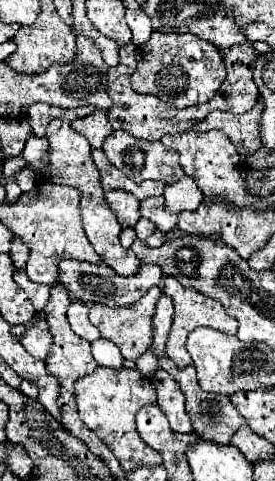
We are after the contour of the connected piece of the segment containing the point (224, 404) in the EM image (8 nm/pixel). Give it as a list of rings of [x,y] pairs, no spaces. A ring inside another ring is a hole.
[[[162,354],[162,370],[166,370],[168,374],[172,374],[172,378],[180,384],[180,388],[182,388],[182,392],[184,392],[184,398],[186,398],[186,414],[190,416],[192,426],[194,426],[194,432],[196,432],[200,438],[212,440],[212,442],[220,442],[220,444],[230,444],[232,434],[234,434],[240,426],[246,426],[246,420],[238,414],[238,410],[234,408],[234,404],[230,404],[230,398],[220,396],[220,394],[202,392],[202,390],[200,390],[198,380],[196,380],[196,372],[194,372],[192,366],[180,370],[180,368],[176,368],[176,364],[174,364],[166,354]]]

